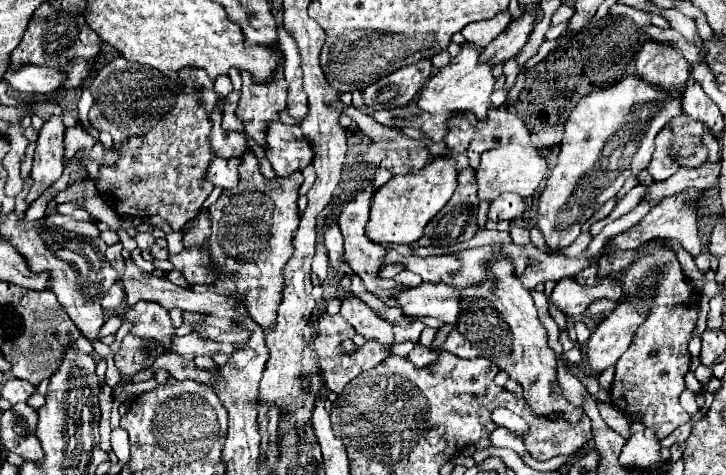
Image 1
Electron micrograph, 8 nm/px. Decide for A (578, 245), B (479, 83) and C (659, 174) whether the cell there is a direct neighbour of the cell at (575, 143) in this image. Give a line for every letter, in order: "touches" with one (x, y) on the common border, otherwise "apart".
A: touches (568, 245)
B: apart
C: touches (654, 146)

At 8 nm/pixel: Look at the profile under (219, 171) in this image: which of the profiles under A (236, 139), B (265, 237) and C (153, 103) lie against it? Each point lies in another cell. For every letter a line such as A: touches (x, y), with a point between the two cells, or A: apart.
A: touches (228, 157)
B: touches (238, 176)
C: touches (206, 173)

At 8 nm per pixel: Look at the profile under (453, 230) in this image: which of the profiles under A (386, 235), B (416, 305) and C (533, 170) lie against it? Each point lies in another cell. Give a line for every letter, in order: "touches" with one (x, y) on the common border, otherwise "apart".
A: touches (441, 208)
B: apart
C: touches (477, 186)

